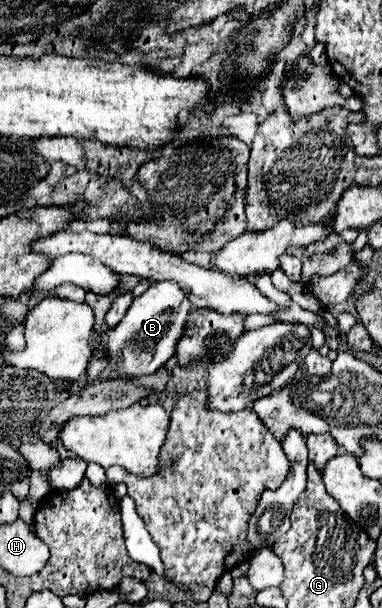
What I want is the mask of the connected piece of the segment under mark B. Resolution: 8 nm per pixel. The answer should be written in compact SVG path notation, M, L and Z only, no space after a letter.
M174 280L154 282L140 298L134 298L124 320L108 332L108 338L104 340L100 336L100 344L106 346L112 362L118 364L118 376L140 378L164 368L166 362L176 354L176 344L184 336L190 312L192 302L186 290Z

